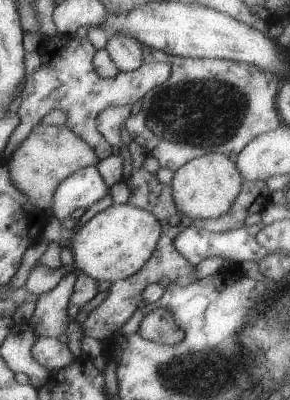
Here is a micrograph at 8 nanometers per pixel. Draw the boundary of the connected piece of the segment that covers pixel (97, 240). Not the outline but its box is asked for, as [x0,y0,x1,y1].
[56,203,162,283]

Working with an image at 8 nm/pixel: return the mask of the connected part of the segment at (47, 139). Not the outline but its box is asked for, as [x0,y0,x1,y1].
[6,123,97,213]

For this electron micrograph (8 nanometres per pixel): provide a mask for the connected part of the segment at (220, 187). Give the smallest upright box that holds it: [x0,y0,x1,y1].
[172,154,244,220]

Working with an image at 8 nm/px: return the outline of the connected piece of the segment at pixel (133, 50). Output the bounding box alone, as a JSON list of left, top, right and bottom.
[105,33,144,72]

